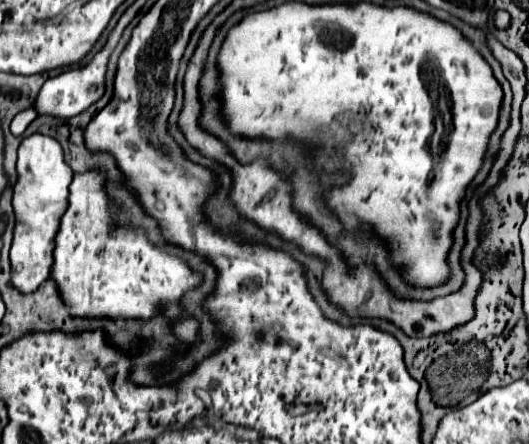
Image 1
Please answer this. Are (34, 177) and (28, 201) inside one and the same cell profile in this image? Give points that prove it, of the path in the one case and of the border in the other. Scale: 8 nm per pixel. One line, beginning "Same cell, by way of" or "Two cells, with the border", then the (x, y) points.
Same cell, by way of (35, 189)

